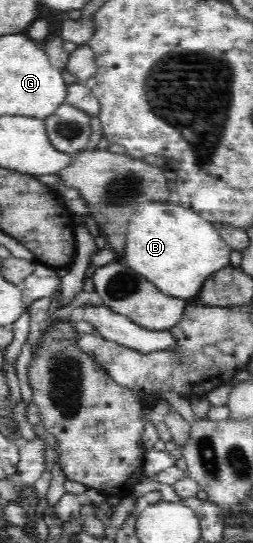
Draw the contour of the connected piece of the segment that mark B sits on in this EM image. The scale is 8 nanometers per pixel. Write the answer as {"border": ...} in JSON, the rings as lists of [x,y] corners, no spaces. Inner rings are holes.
{"border":[[[173,199],[169,203],[167,201],[146,203],[135,212],[127,226],[126,243],[123,253],[120,253],[120,261],[153,282],[162,293],[187,300],[202,291],[203,283],[212,273],[229,265],[232,249],[223,240],[217,225]]]}

